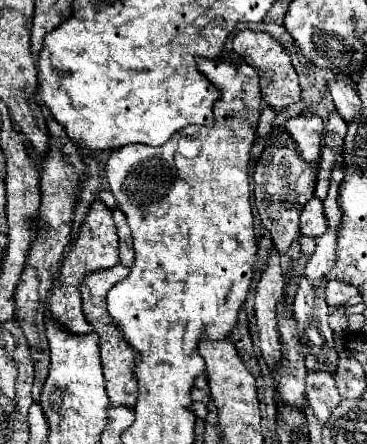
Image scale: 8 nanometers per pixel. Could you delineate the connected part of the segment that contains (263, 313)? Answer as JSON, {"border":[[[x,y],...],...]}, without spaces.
{"border":[[[273,253],[269,265],[265,267],[257,283],[257,295],[255,295],[255,315],[261,337],[261,351],[271,369],[281,359],[275,303],[283,297],[283,285],[285,285],[285,275],[279,267],[279,253]]]}

